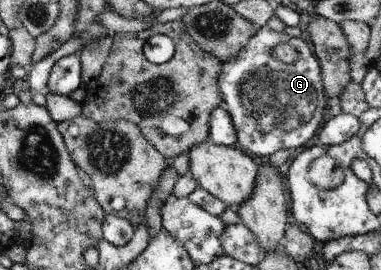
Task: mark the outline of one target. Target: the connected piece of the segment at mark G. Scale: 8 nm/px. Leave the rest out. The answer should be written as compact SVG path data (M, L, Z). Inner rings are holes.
M268 26L257 28L256 34L248 41L248 44L235 56L227 61L223 62L220 74L218 75L218 90L222 98L223 107L227 110L228 114L231 116L231 121L236 133L236 147L241 151L244 151L247 155L251 157L259 157L267 160L270 155L282 149L296 149L302 145L306 145L309 139L311 139L317 129L320 127L323 114L325 114L325 107L328 105L328 98L324 92L324 85L322 82L320 63L317 60L316 54L311 51L308 46L308 40L305 36L301 38L292 38L285 32L279 33ZM280 43L290 43L293 48L299 52L299 59L294 64L284 64L273 56L270 56L272 49Z

